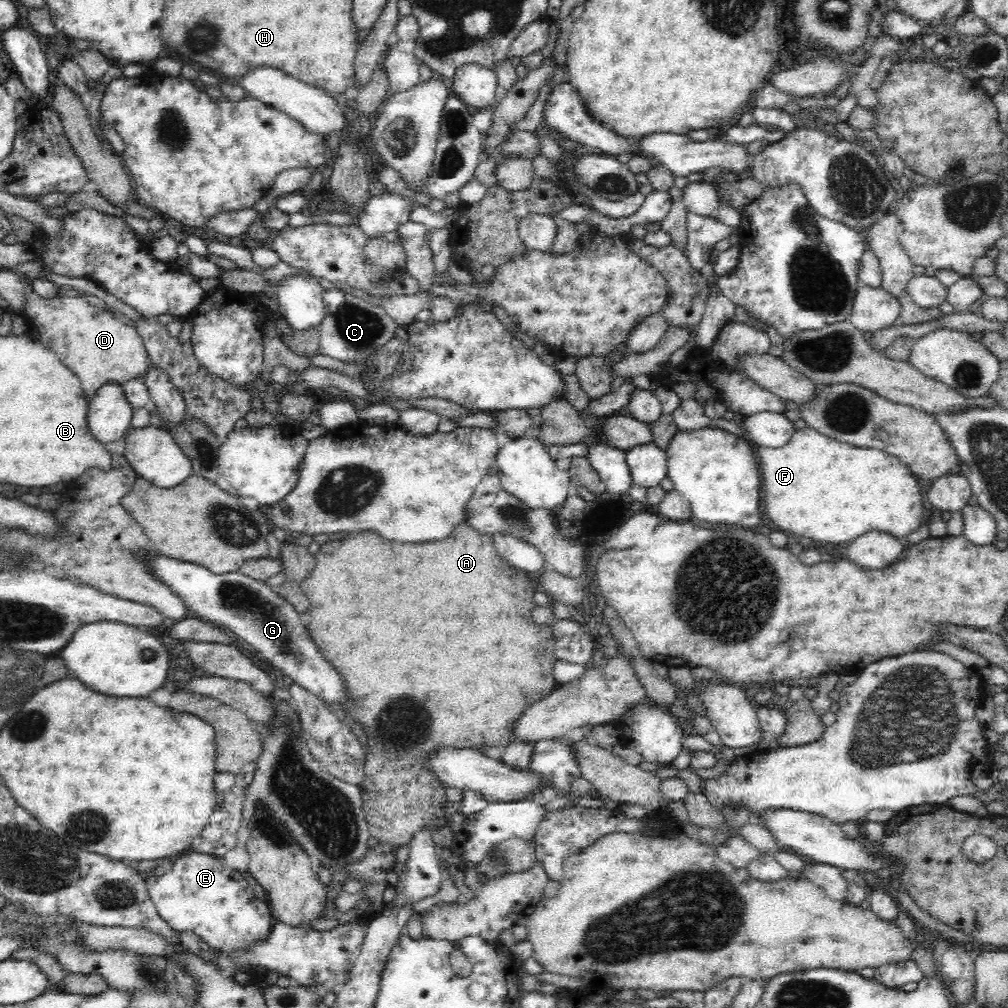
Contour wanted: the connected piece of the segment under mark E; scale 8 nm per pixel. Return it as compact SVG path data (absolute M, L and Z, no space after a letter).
M192 852L180 854L171 870L161 876L145 874L145 883L158 915L176 934L196 933L214 953L234 960L240 952L250 952L256 943L263 943L274 921L266 901L256 898L241 873L226 867L222 857Z

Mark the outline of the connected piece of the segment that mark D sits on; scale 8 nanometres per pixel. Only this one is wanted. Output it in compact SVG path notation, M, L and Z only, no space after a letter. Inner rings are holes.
M29 287L25 289L26 306L22 307L20 315L28 322L29 332L46 348L56 353L62 363L80 379L81 389L88 401L106 383L115 382L118 386L123 386L128 380L144 375L148 366L146 349L134 326L121 323L112 313L90 305L82 296L42 298L30 291Z

